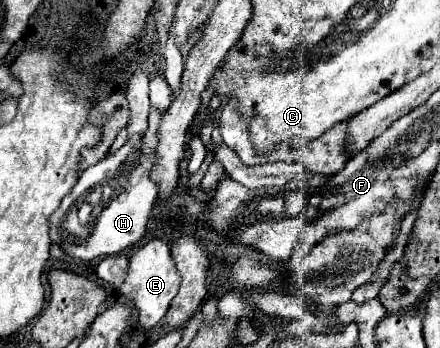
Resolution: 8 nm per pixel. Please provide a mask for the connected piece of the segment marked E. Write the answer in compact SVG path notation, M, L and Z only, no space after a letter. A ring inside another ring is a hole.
M152 239L132 255L128 277L120 285L118 293L130 299L130 303L138 311L138 325L148 329L148 327L154 327L166 315L170 301L176 297L180 289L180 283L182 283L182 277L180 277L180 271L176 269L170 243L166 239Z

